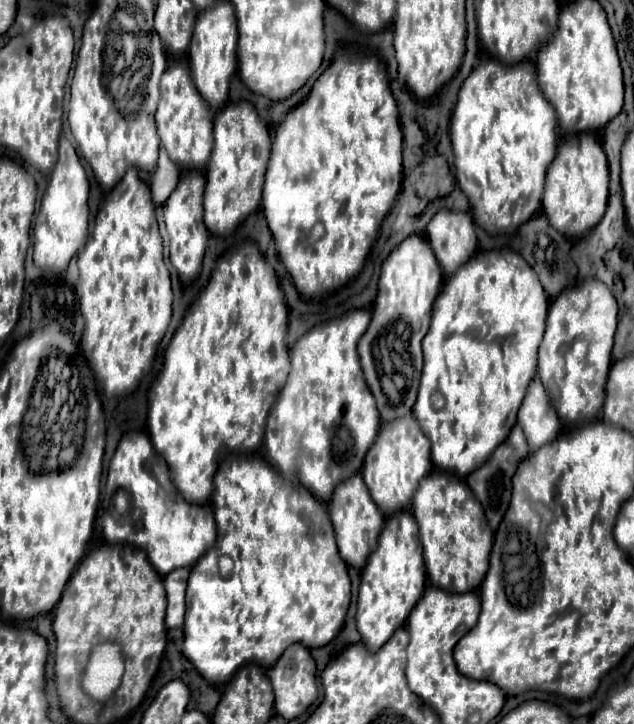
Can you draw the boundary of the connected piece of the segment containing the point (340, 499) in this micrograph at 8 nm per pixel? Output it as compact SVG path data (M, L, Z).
M351 476L347 484L339 484L339 488L335 488L335 496L331 496L331 504L327 504L327 510L335 528L335 540L337 540L341 558L355 568L363 568L369 554L377 548L377 536L385 522L383 512L375 508L375 502L371 500L367 486L363 484L363 478Z

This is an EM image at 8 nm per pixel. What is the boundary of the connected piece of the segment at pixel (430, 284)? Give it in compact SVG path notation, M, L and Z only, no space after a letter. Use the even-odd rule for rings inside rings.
M407 236L381 264L379 290L373 304L373 318L359 340L359 356L365 380L375 394L381 420L393 420L411 412L417 400L417 380L423 368L421 340L429 330L431 306L441 288L443 274L427 238Z

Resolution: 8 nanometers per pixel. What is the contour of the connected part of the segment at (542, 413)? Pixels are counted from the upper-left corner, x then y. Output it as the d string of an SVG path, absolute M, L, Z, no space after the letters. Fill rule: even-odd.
M537 376L527 388L517 422L527 436L531 452L549 444L561 432L559 416L555 416L555 408L551 408L551 400L547 400L547 392L543 392L543 384L539 384Z

